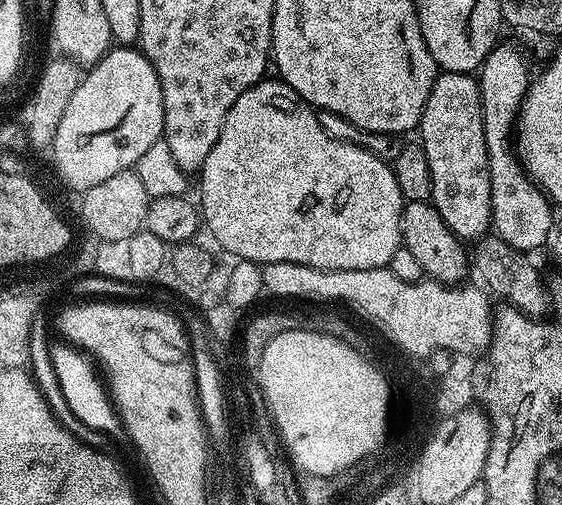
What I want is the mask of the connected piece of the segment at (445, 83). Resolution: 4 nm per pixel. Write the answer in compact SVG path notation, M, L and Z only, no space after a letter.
M443 71L436 75L429 101L425 101L417 139L425 149L425 157L429 157L429 173L433 177L430 202L434 203L437 213L441 213L441 221L449 225L458 239L482 239L492 230L491 186L485 125L481 121L481 97L474 74Z

